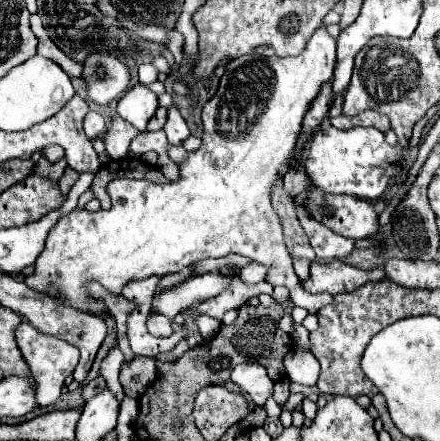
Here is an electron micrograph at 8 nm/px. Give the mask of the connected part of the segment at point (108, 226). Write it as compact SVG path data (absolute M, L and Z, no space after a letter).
M319 28L307 42L305 50L295 56L295 58L265 58L265 56L259 56L259 54L247 54L247 56L241 56L233 62L229 62L225 66L225 74L221 76L221 84L219 84L219 90L217 94L203 106L203 144L197 152L189 154L189 158L179 166L181 172L179 172L179 180L177 182L169 182L169 184L153 184L149 180L133 180L133 178L115 178L107 184L107 192L111 194L111 200L113 200L113 206L111 210L95 210L95 212L89 212L85 208L75 208L71 210L67 216L61 216L57 220L57 224L51 228L49 236L47 236L47 244L45 244L45 250L39 254L37 262L35 262L35 272L31 276L25 276L25 284L35 290L35 292L41 292L41 294L47 294L51 290L55 290L59 296L55 296L53 300L61 306L69 306L69 308L75 308L75 310L81 310L81 312L87 312L87 314L107 314L107 306L103 306L103 302L99 298L93 298L89 292L87 292L87 284L91 282L99 282L103 284L103 288L107 288L111 294L121 294L123 286L131 280L141 280L141 278L149 278L149 276L165 276L165 274L173 274L173 272L181 272L183 268L187 268L189 264L197 262L197 260L205 260L205 258L221 258L221 256L227 256L229 252L235 252L235 254L241 254L241 256L249 256L253 260L257 260L259 264L263 264L267 268L267 282L273 284L273 286L287 286L291 290L291 300L295 306L303 306L309 310L309 314L317 314L319 308L323 308L325 304L329 304L333 300L333 296L329 292L312 294L305 292L301 286L299 286L299 278L297 274L293 272L293 264L291 264L291 256L287 252L287 246L285 246L285 240L283 240L283 228L281 228L281 220L279 216L275 214L273 206L271 206L271 184L279 178L279 166L283 162L287 162L291 158L291 152L295 148L295 142L297 142L297 136L299 136L299 130L301 130L301 122L303 122L303 116L309 108L309 104L313 102L313 98L317 96L319 88L323 82L331 80L333 76L333 68L335 68L335 40L327 34L325 28Z

